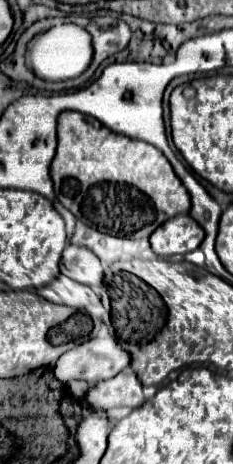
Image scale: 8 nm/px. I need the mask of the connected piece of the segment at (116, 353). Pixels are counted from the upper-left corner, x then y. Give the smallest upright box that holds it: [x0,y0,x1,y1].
[53,337,129,385]

